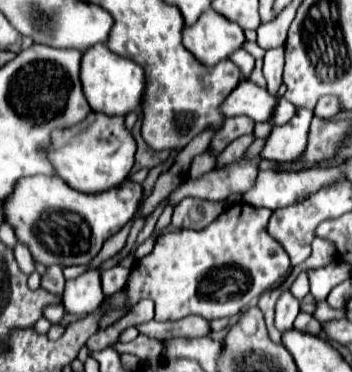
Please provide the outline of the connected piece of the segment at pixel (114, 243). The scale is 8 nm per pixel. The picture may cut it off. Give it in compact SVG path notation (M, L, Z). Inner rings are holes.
M130 223L126 225L126 227L122 227L116 235L112 235L106 243L104 243L104 247L102 247L102 251L100 251L100 255L90 263L90 269L98 269L100 265L102 265L102 261L106 261L108 257L112 257L112 255L116 255L122 247L124 247L124 243L126 243L126 237L128 237L128 229L130 229Z

